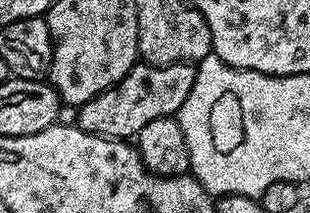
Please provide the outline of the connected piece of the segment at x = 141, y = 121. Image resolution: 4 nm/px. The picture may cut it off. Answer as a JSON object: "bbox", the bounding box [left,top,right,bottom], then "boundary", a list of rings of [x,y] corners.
{"bbox":[77,61,196,139],"boundary":[[[136,61],[135,67],[115,86],[93,96],[84,106],[78,107],[77,125],[80,130],[102,138],[134,139],[152,120],[178,115],[181,104],[189,96],[195,83],[196,67],[190,62],[178,62],[168,66],[150,66]]]}

